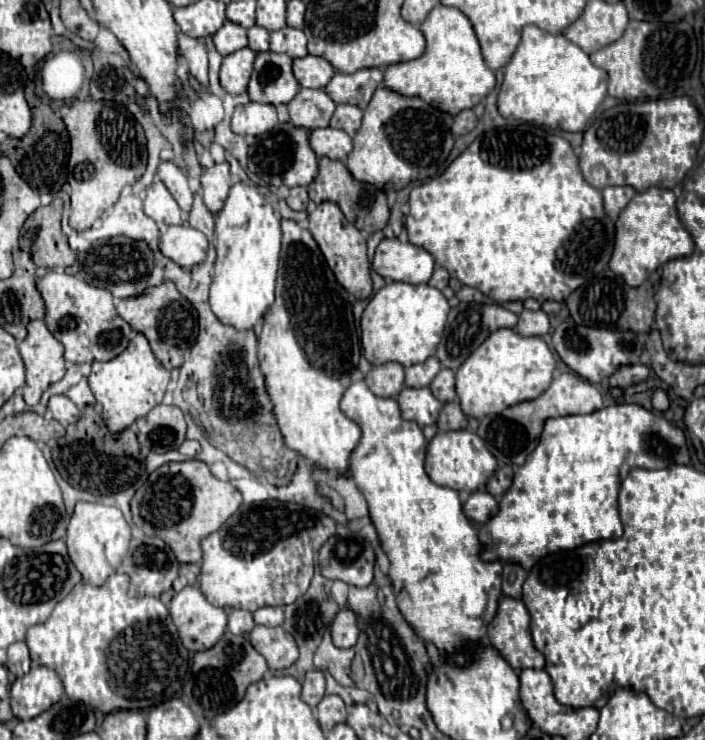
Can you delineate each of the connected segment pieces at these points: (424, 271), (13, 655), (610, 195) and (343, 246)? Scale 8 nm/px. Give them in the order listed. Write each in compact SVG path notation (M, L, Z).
M384 239L374 255L372 269L384 279L402 283L426 283L432 277L432 255L412 243L398 239Z
M24 641L10 645L10 649L8 649L8 669L16 677L30 671L30 653L28 653L28 647L26 647Z
M628 185L626 187L606 187L602 195L604 195L604 211L608 213L612 221L616 221L618 213L628 205L628 201L636 195L636 191Z
M330 201L320 203L308 215L308 221L310 221L310 233L318 243L322 255L326 257L326 263L336 275L338 283L354 297L366 299L372 293L372 281L370 281L370 261L366 257L366 239L362 237L362 233L344 217L340 207Z

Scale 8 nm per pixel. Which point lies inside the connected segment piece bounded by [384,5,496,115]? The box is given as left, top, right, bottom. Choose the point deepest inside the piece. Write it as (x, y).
(451, 75)

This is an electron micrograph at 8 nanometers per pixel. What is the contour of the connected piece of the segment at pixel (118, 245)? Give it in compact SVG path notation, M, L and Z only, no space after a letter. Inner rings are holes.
M112 237L96 241L82 255L82 279L98 289L108 289L114 297L134 297L146 289L146 279L154 267L152 251L146 243L132 241L128 237Z

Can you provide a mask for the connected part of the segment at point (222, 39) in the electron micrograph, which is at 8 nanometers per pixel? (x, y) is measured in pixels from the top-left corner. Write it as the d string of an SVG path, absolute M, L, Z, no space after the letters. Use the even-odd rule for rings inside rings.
M224 21L224 25L214 33L214 45L218 49L218 53L222 57L242 49L248 45L246 41L246 29L232 23L232 21Z

